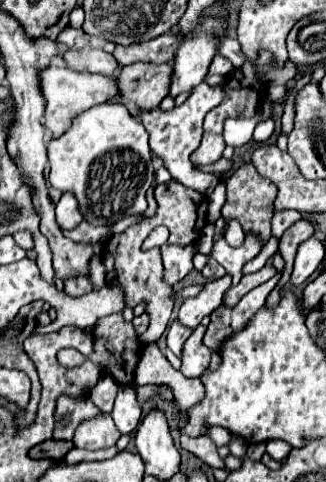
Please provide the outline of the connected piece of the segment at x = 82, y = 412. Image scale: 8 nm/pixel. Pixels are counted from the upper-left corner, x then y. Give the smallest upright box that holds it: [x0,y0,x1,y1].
[53,395,101,441]

